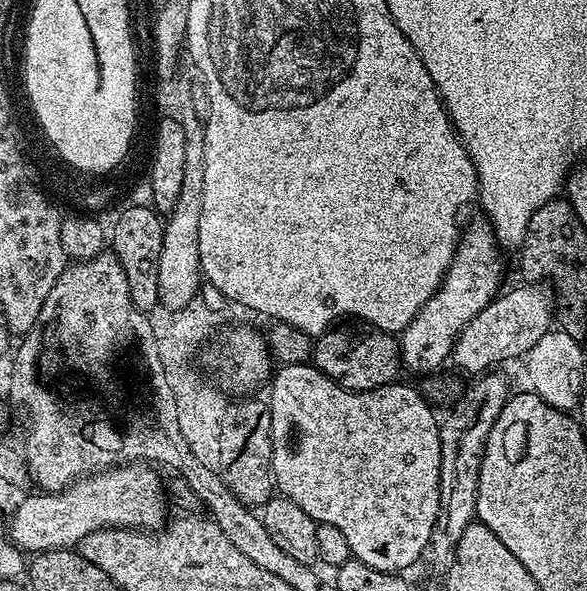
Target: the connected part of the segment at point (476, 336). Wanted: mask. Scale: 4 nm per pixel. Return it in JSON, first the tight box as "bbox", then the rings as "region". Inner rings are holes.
{"bbox":[451,282,555,374],"region":[[[525,282],[520,286],[522,288],[513,288],[510,292],[502,291],[496,300],[483,306],[483,310],[479,310],[479,314],[475,314],[475,318],[471,318],[467,326],[463,326],[463,330],[457,335],[457,341],[453,344],[451,364],[465,372],[477,372],[473,374],[488,373],[500,360],[513,360],[516,356],[525,358],[539,338],[554,327],[555,297],[552,291],[537,282]]]}

